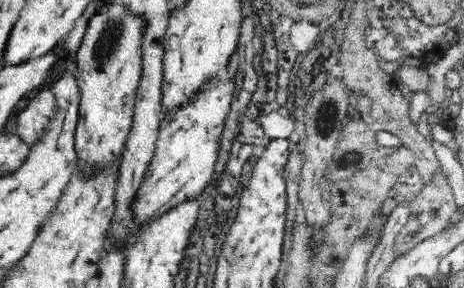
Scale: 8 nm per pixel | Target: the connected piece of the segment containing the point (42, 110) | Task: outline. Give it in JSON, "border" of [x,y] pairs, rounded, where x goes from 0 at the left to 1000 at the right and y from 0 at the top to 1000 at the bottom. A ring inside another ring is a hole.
{"border":[[[82,309],[82,326],[73,344],[56,361],[56,372],[34,406],[34,469],[63,507],[86,483],[95,465],[95,441],[103,434],[103,406],[116,382],[116,326],[108,309],[91,316]]]}

